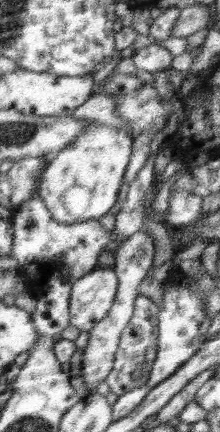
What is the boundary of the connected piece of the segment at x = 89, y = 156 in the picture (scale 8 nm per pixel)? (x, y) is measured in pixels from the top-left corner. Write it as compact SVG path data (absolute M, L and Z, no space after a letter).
M89 125L65 149L55 153L55 157L46 165L38 194L44 201L46 208L52 213L55 221L66 225L74 225L87 219L99 219L117 201L117 193L123 183L124 171L127 169L131 157L131 136L123 129L115 129L109 125Z

